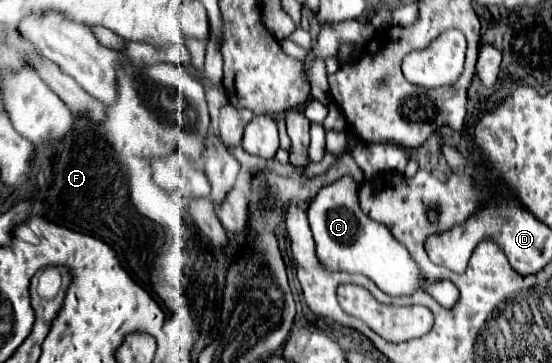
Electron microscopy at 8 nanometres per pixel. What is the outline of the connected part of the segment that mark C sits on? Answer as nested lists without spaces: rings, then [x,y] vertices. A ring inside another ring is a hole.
[[[344,177],[322,187],[308,207],[308,219],[316,241],[316,253],[326,267],[334,271],[360,271],[362,267],[362,274],[391,296],[412,295],[422,289],[444,307],[452,307],[458,301],[458,289],[452,281],[442,279],[436,283],[426,283],[420,267],[410,257],[408,249],[394,241],[396,237],[390,233],[390,229],[362,213],[358,205],[358,183],[354,179]]]

